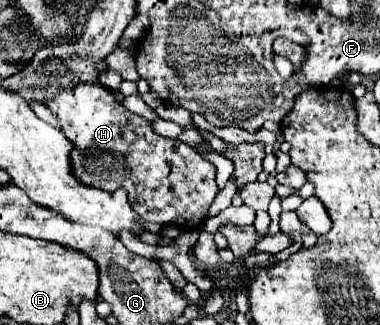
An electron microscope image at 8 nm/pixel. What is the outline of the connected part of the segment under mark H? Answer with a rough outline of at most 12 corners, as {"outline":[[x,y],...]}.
{"outline":[[102,85],[46,103],[74,175],[196,229],[216,167]]}

